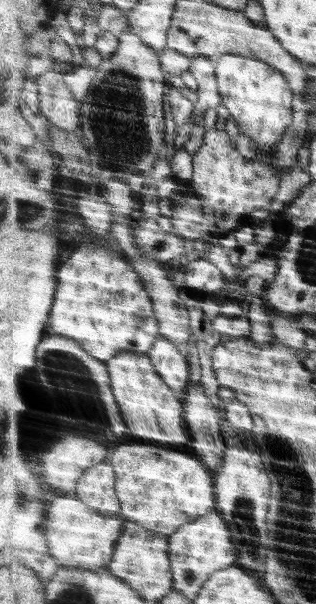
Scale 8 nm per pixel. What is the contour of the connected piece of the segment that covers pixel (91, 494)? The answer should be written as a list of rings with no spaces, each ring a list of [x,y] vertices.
[[[110,461],[88,471],[80,479],[77,494],[103,514],[120,514],[122,500],[118,498],[117,472]]]

